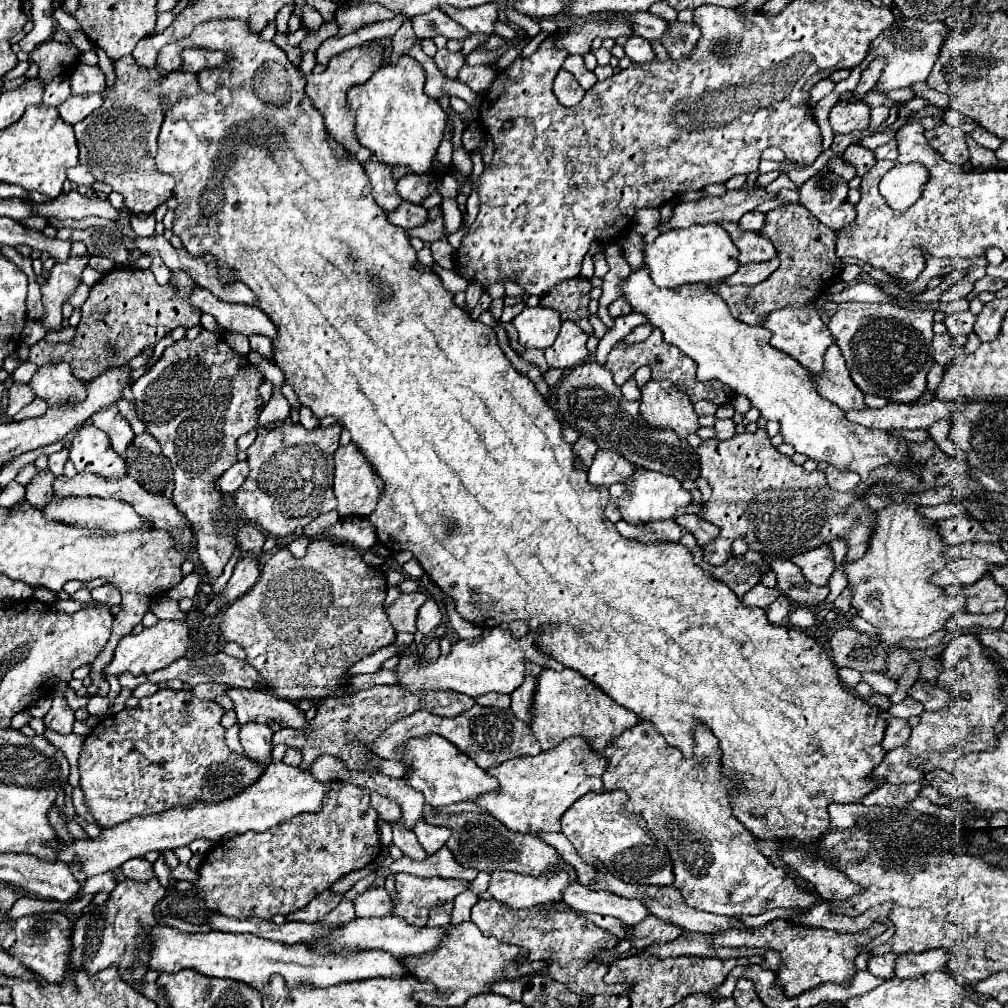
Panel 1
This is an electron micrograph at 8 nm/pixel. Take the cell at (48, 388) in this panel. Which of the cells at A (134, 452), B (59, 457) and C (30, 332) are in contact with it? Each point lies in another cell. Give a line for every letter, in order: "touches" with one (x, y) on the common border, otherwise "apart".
A: apart
B: apart
C: apart

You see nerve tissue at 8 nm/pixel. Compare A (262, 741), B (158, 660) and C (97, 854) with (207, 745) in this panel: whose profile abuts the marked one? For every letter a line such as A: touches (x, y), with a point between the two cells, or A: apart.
A: touches (248, 758)
B: apart
C: touches (184, 805)

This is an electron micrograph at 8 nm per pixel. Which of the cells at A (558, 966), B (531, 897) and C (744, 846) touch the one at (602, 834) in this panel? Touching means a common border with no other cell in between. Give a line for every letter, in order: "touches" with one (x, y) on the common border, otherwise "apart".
A: apart
B: apart
C: touches (647, 829)

